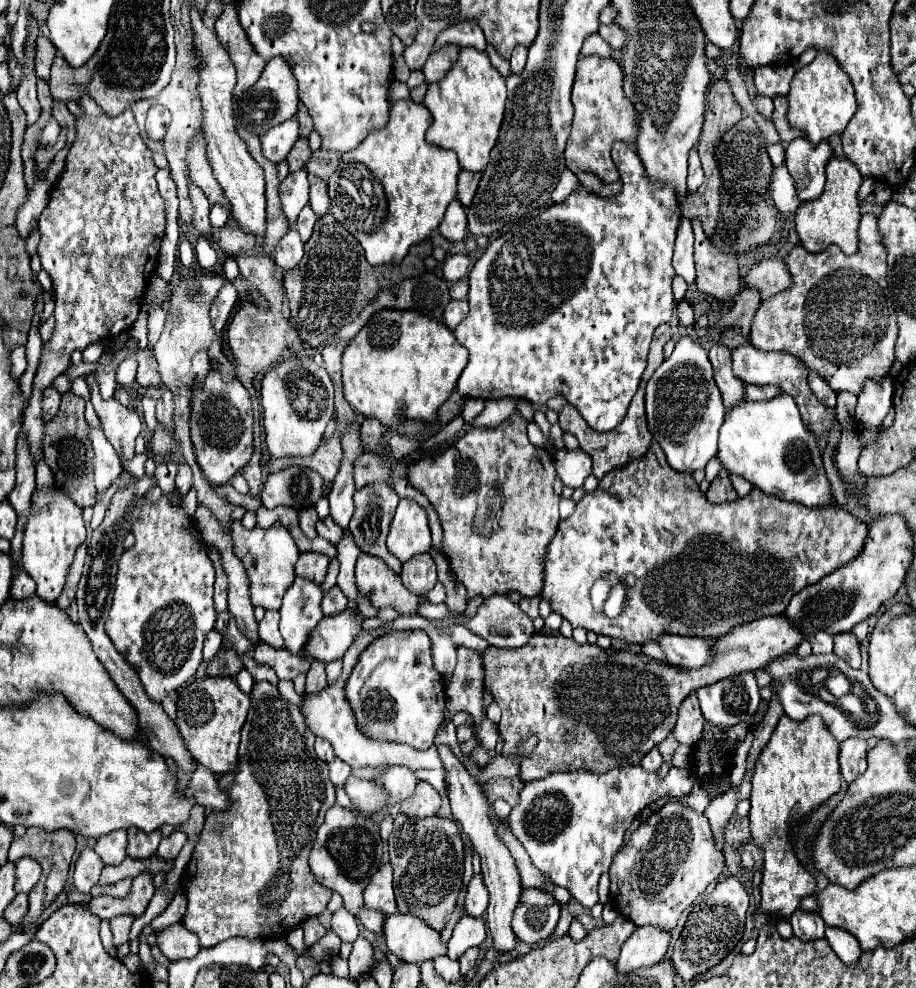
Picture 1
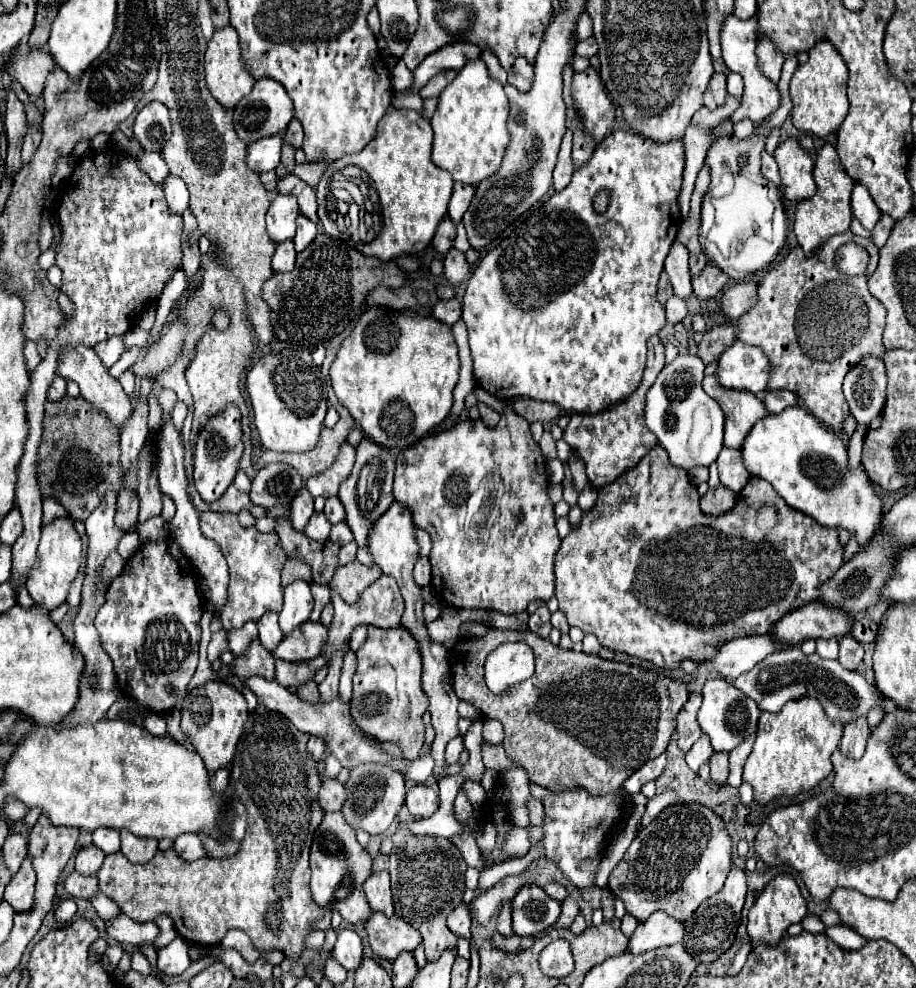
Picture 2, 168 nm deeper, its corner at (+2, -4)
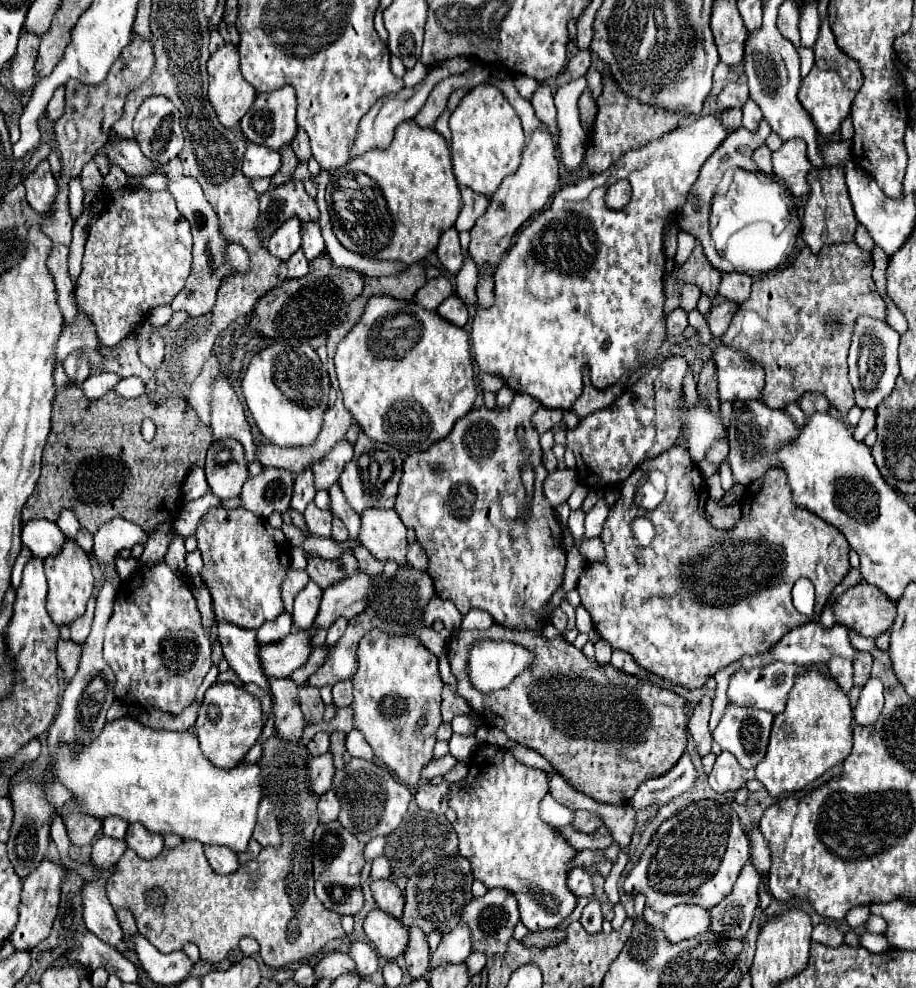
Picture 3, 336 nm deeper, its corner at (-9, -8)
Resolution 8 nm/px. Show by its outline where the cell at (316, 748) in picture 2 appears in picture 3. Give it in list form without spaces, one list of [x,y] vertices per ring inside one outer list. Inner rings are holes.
[[[317,732],[313,736],[313,740],[309,740],[307,744],[311,756],[321,756],[321,754],[327,754],[329,752],[329,734],[327,732]]]

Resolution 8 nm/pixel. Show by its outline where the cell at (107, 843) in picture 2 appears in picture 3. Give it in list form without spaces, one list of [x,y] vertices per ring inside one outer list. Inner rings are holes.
[[[109,816],[103,820],[103,834],[113,836],[113,838],[125,838],[127,824],[119,816]]]

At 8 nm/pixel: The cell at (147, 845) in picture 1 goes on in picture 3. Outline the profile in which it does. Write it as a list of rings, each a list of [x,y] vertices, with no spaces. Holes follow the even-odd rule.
[[[129,824],[125,840],[127,840],[127,846],[133,848],[145,860],[155,858],[163,850],[163,836],[149,832],[141,824]]]

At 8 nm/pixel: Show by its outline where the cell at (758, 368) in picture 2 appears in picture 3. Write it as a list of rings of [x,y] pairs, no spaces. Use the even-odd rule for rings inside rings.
[[[717,346],[711,360],[717,368],[719,402],[747,402],[761,396],[765,372],[743,352]]]

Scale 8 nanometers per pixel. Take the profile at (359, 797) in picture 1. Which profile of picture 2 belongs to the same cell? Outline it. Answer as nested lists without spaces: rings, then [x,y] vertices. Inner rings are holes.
[[[322,780],[322,790],[318,794],[318,800],[324,812],[340,812],[346,800],[344,796],[346,796],[344,784],[340,784],[338,780]]]

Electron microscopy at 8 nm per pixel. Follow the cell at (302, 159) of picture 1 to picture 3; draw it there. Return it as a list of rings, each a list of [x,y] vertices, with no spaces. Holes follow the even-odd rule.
[[[287,144],[285,148],[281,148],[279,154],[281,154],[281,168],[279,168],[279,170],[273,174],[273,178],[271,178],[273,186],[279,186],[279,184],[283,184],[283,182],[289,182],[289,178],[293,176],[295,168],[297,168],[297,164],[299,164],[299,160],[297,160],[297,156],[295,156],[295,152],[291,150],[289,144]]]

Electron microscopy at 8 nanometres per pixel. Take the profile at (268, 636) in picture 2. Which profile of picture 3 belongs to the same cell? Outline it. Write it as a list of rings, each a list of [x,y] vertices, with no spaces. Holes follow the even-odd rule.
[[[283,612],[281,616],[277,616],[271,622],[265,622],[257,630],[257,640],[261,640],[261,644],[271,644],[271,642],[285,638],[289,632],[291,632],[291,616],[287,612]]]

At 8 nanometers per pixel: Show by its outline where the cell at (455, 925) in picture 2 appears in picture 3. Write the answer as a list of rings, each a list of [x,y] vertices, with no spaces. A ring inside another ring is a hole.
[[[459,924],[451,932],[443,934],[441,944],[431,954],[429,972],[441,964],[461,964],[471,954],[471,932],[467,926]]]

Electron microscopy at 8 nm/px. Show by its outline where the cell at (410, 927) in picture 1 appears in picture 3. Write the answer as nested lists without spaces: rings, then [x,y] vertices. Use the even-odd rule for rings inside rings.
[[[379,908],[371,910],[363,922],[363,932],[379,954],[387,960],[395,960],[407,948],[407,928],[387,912]]]

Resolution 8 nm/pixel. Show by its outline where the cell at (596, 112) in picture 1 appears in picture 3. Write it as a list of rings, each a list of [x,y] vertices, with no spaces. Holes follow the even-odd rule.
[[[591,66],[585,74],[585,80],[587,80],[587,86],[589,86],[593,98],[597,98],[601,94],[601,74]]]

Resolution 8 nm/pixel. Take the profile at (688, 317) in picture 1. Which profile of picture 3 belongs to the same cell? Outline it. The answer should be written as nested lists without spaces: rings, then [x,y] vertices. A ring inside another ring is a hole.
[[[675,308],[673,312],[667,314],[665,324],[667,324],[667,334],[671,336],[683,334],[683,330],[687,328],[687,312],[683,308]]]

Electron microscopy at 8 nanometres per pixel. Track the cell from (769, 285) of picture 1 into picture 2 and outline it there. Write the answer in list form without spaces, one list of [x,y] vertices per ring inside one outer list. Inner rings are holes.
[[[744,280],[730,286],[720,300],[724,316],[728,320],[738,320],[742,314],[750,312],[750,308],[758,302],[758,282]]]

